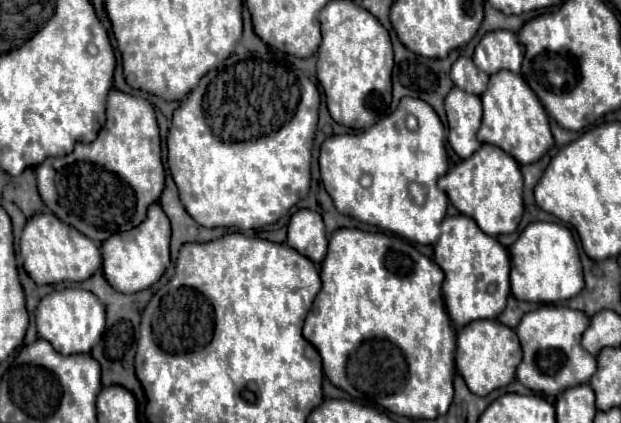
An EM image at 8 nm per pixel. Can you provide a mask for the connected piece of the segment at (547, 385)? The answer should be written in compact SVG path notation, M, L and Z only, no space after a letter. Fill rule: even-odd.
M543 305L537 311L525 313L517 327L523 349L523 359L517 367L517 379L527 389L549 397L555 397L569 387L589 383L593 371L597 371L597 361L581 347L581 335L587 325L589 319L585 319L585 313L563 305Z

